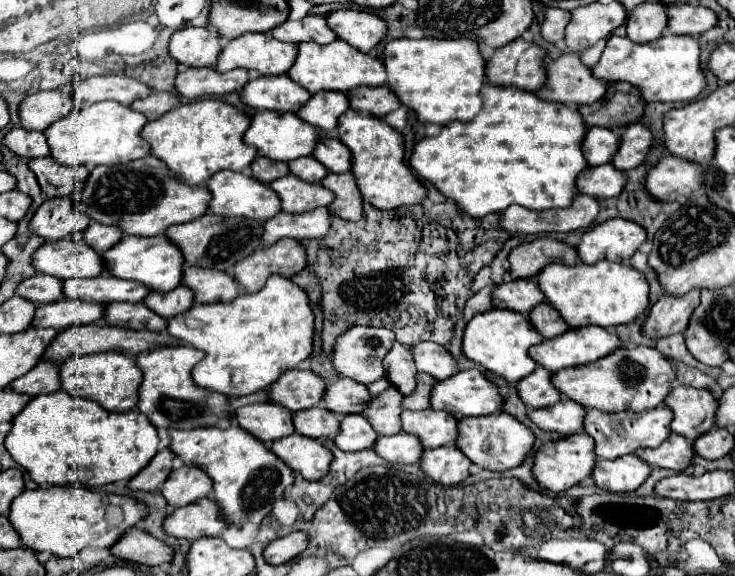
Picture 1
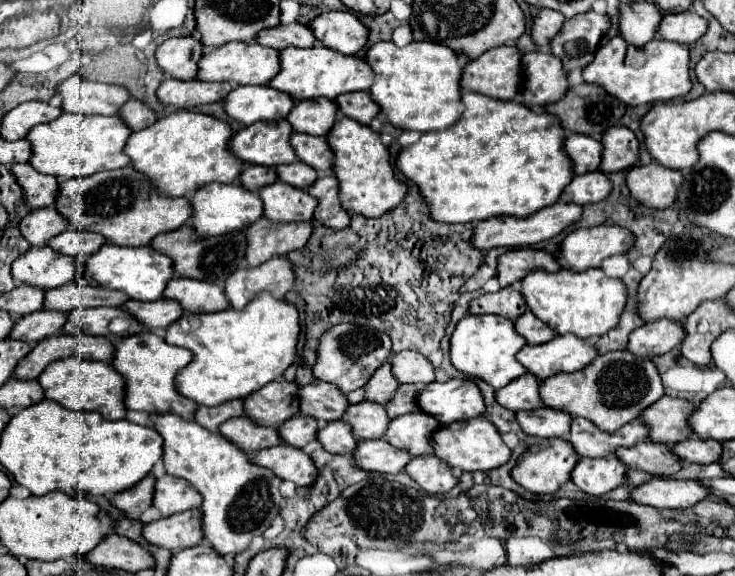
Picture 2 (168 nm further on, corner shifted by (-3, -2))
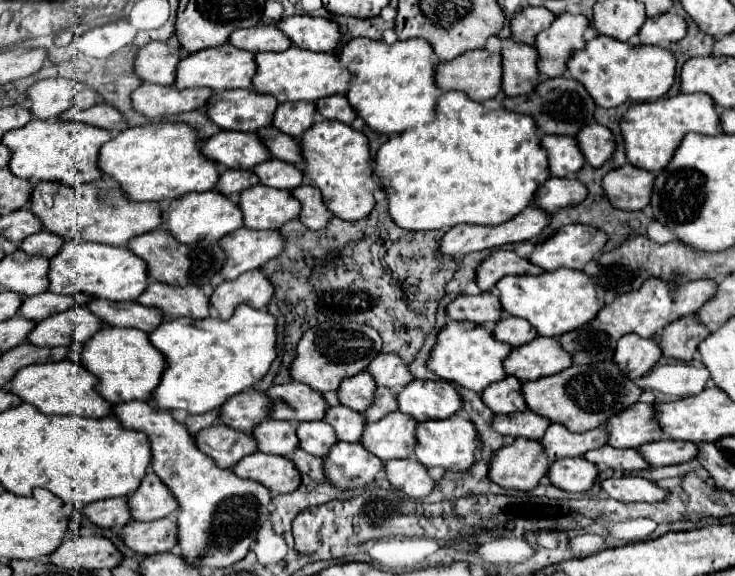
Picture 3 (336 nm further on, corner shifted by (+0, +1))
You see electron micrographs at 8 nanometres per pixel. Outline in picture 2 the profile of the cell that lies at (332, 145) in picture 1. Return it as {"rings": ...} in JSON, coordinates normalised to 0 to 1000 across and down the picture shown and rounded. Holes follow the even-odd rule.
{"rings":[[[397,231],[395,248],[403,262],[403,273],[416,286],[430,293],[433,309],[453,302],[454,262],[446,255],[441,238],[427,238],[416,231]]]}

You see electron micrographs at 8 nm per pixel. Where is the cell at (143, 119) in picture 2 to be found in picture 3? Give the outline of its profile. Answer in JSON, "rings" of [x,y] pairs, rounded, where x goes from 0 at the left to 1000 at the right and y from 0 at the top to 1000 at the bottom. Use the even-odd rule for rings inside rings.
{"rings":[[[137,177],[129,181],[118,191],[107,191],[107,188],[97,188],[91,194],[86,194],[80,201],[80,208],[94,208],[94,212],[107,212],[107,215],[121,215],[121,219],[132,219],[140,226],[148,226],[154,236],[159,236],[165,226],[173,222],[173,212],[167,205],[165,194],[159,194],[154,184]]]}

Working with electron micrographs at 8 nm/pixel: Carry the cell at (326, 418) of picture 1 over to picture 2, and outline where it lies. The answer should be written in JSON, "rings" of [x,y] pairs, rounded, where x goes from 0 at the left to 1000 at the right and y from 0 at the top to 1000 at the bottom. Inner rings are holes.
{"rings":[[[403,720],[395,731],[386,731],[378,741],[378,752],[384,752],[384,766],[400,773],[400,776],[416,776],[422,766],[430,762],[433,752],[433,731],[427,724]]]}

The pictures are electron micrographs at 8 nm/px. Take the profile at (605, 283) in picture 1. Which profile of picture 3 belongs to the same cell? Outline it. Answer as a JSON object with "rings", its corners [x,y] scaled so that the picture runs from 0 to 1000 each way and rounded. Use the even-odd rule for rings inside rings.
{"rings":[[[761,465],[755,472],[739,472],[733,479],[687,479],[676,493],[682,535],[703,552],[714,552],[731,573],[733,583],[761,583],[785,566],[796,566],[818,538],[812,521],[810,486],[788,469]]]}

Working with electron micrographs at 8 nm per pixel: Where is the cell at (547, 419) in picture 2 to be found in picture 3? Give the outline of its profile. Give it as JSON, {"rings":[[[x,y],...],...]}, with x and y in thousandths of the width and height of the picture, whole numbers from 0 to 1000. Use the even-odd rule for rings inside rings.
{"rings":[[[720,712],[701,715],[701,719],[687,719],[687,722],[671,722],[668,743],[684,757],[701,757],[701,760],[720,760],[720,764],[733,764],[744,740],[744,726],[733,726],[731,719],[722,719]]]}

